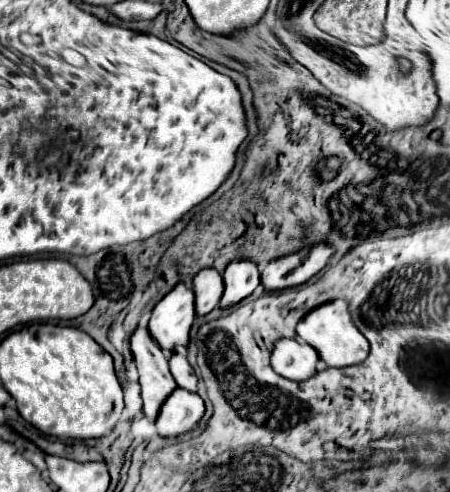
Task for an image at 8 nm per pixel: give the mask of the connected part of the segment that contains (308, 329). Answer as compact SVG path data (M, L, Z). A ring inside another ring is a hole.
M334 300L334 302L318 306L316 310L312 310L308 316L304 316L300 320L296 332L298 332L298 338L302 342L308 342L310 346L316 348L320 360L326 366L334 366L334 368L360 364L368 356L368 350L370 350L368 340L354 326L354 322L350 318L350 312L348 312L348 304L344 300Z

